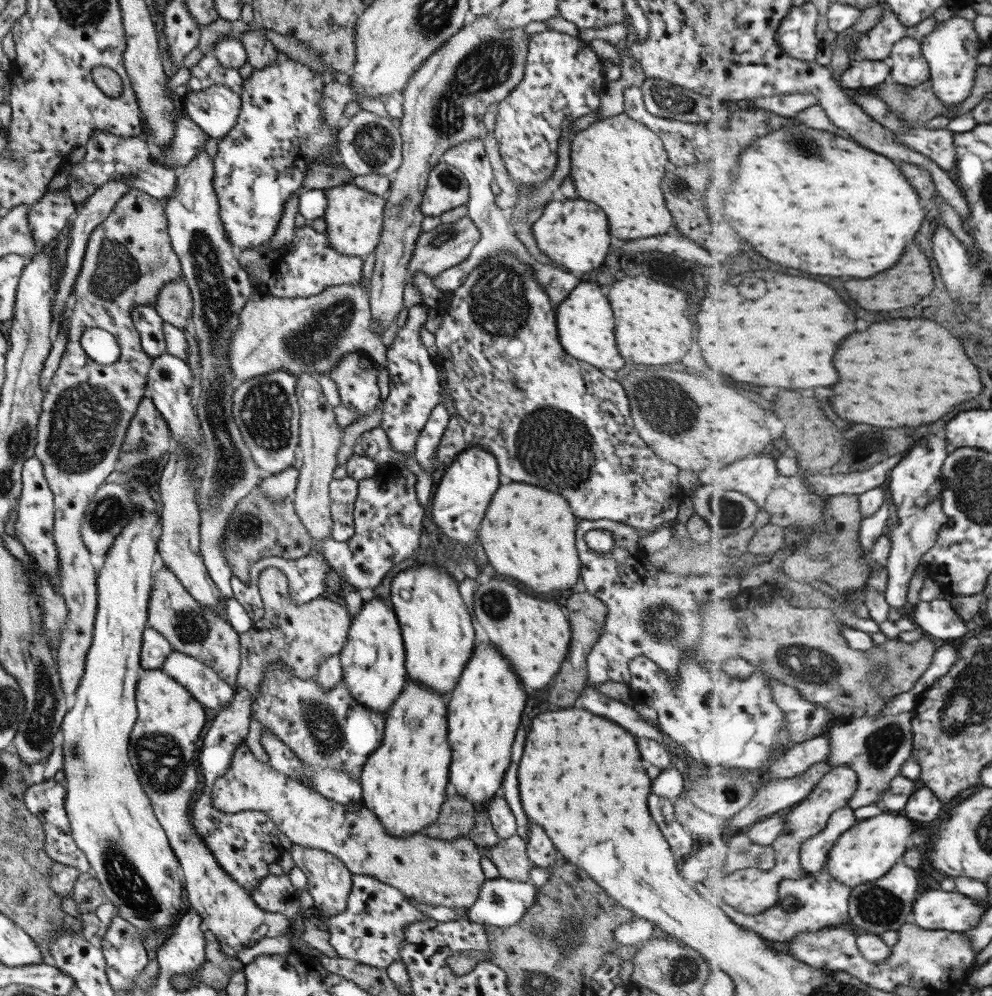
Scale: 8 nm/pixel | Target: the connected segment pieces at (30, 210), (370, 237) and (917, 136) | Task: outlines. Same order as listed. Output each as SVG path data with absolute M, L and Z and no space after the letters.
M48 190L42 197L27 208L27 226L34 244L41 250L53 240L61 228L67 224L74 212L74 202L67 190Z
M349 181L341 186L323 189L326 207L322 219L325 223L324 235L330 247L345 256L359 256L364 258L374 252L380 232L382 231L382 210L385 204L384 195L377 196L359 188Z
M911 128L895 132L899 139L903 139L908 146L917 152L931 157L943 170L951 170L958 166L957 148L951 129Z

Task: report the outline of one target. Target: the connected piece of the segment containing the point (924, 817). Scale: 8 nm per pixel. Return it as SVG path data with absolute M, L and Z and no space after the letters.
M922 786L904 809L905 816L917 825L936 822L945 813L943 802L926 786Z

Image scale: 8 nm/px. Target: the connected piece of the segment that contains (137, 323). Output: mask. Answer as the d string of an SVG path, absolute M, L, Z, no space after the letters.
M149 306L131 308L131 321L140 336L140 345L147 358L153 359L165 354L165 341L161 333L162 318Z

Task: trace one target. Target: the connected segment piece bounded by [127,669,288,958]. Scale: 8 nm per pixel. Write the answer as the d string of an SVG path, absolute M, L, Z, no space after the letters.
M160 669L144 670L143 676L136 682L134 701L136 719L129 735L127 756L129 756L131 766L135 768L135 776L141 784L141 789L148 796L151 809L166 835L169 847L178 860L183 875L185 898L187 898L189 907L200 917L201 927L212 932L219 943L221 952L231 958L236 958L240 950L246 946L253 946L262 938L275 938L283 934L288 930L288 920L279 913L265 912L255 905L250 894L231 880L231 877L215 862L211 851L201 841L201 837L195 833L190 817L187 816L189 802L197 786L197 740L205 724L203 706L190 695L190 692L187 692L186 688L177 684Z

